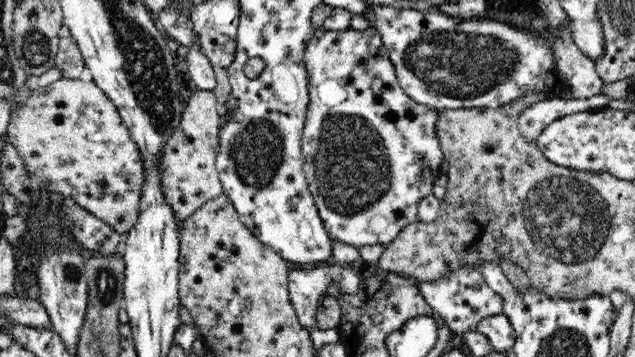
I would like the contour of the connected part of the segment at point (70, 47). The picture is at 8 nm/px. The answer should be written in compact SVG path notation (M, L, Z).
M64 23L61 25L58 36L60 37L59 51L56 53L55 66L62 69L64 77L78 79L84 71L85 64L78 43Z

